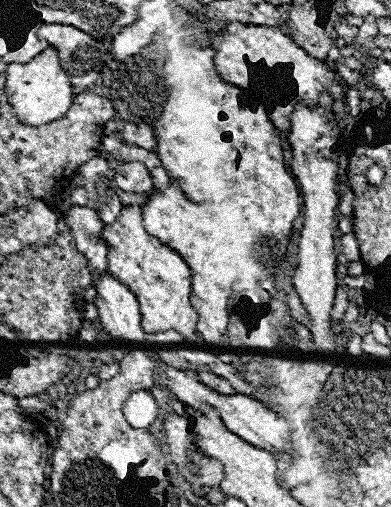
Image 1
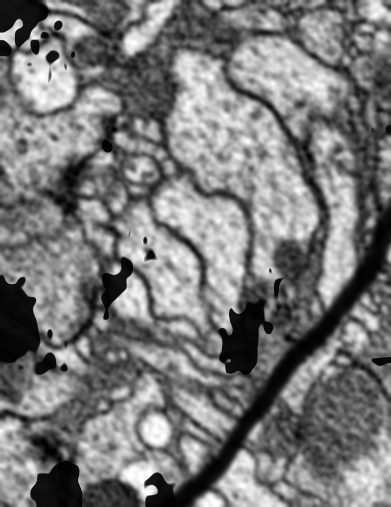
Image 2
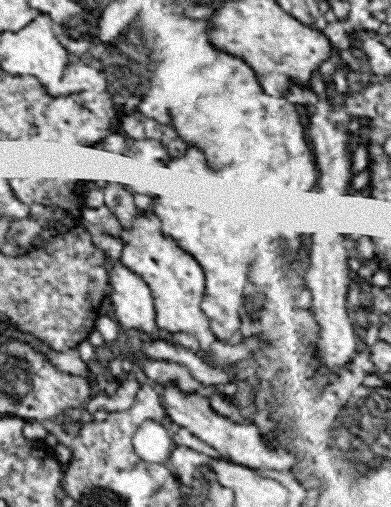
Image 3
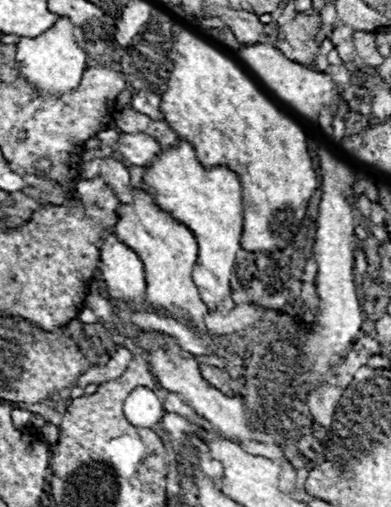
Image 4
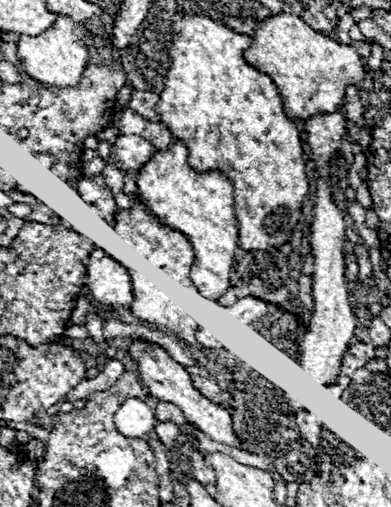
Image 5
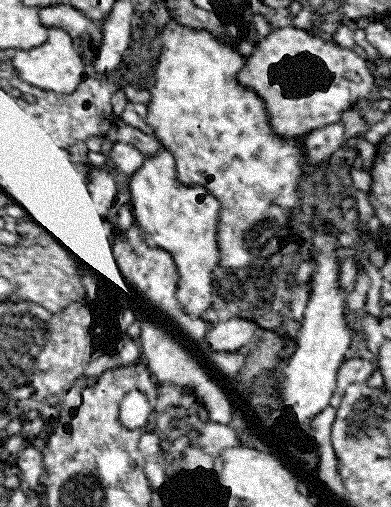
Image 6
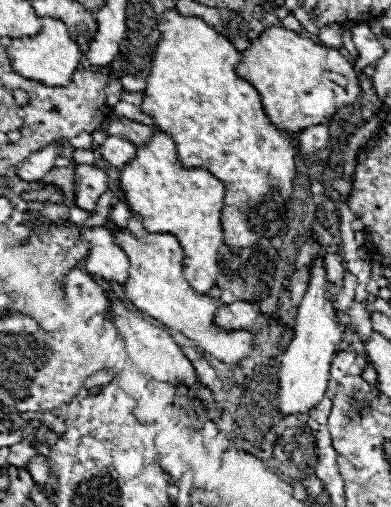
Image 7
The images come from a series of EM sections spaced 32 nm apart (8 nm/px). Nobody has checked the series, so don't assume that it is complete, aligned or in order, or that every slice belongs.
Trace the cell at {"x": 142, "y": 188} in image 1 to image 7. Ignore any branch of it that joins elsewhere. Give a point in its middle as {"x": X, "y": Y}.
{"x": 117, "y": 151}

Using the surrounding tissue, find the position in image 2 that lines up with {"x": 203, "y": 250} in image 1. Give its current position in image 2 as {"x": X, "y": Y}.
{"x": 215, "y": 242}

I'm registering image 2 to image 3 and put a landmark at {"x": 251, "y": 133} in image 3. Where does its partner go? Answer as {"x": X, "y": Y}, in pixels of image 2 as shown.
{"x": 253, "y": 172}

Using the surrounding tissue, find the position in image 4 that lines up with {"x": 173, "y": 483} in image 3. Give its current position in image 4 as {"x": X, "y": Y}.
{"x": 163, "y": 449}

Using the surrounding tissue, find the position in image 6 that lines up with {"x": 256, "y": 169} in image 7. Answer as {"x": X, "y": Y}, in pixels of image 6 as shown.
{"x": 253, "y": 184}

